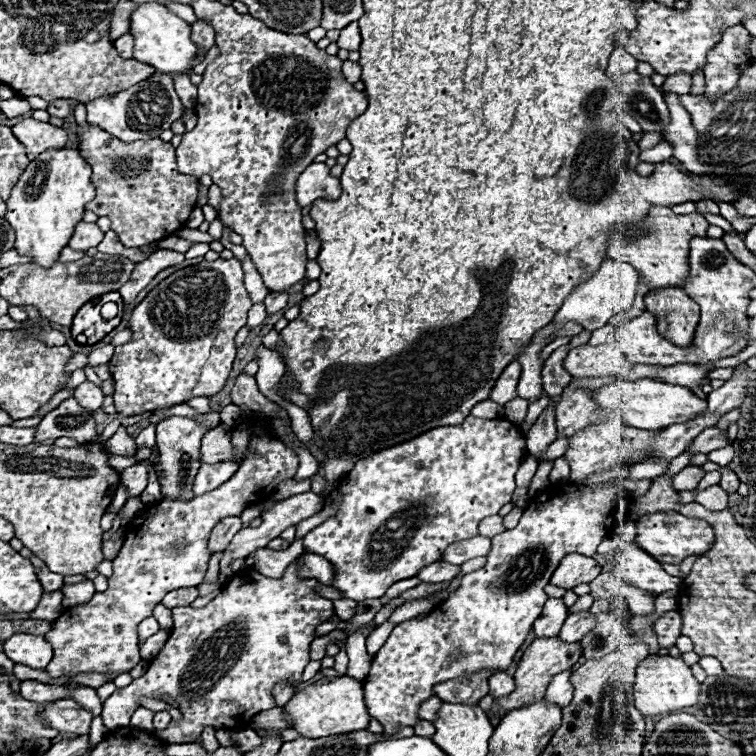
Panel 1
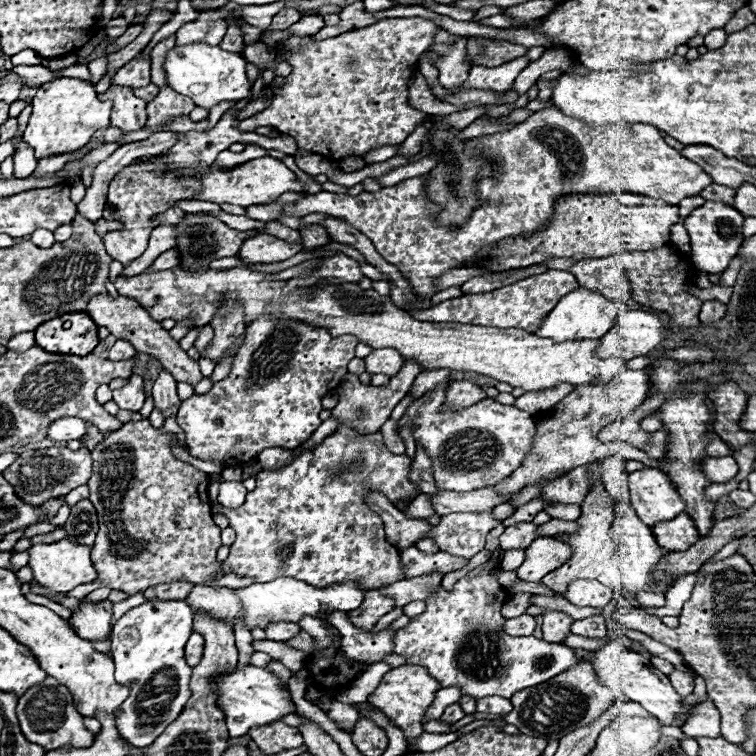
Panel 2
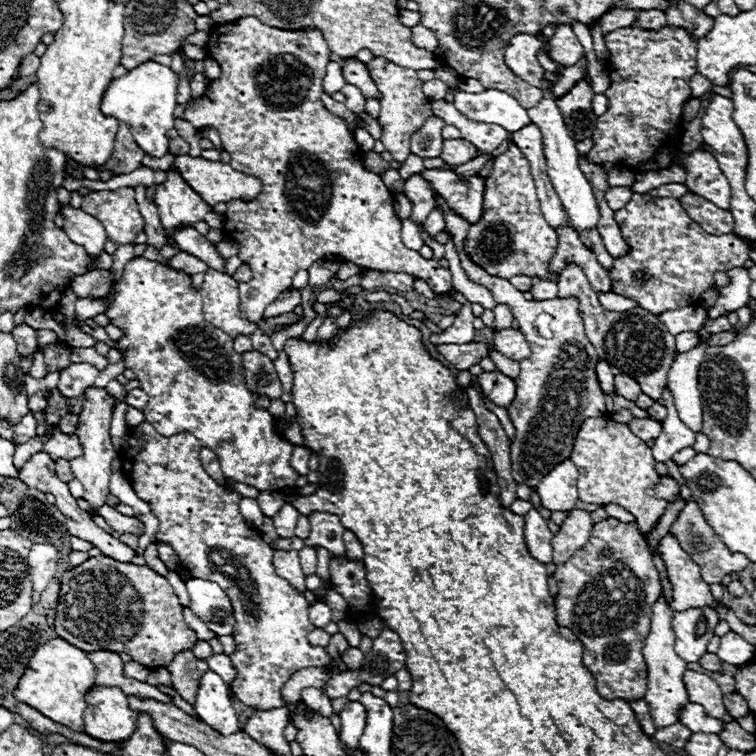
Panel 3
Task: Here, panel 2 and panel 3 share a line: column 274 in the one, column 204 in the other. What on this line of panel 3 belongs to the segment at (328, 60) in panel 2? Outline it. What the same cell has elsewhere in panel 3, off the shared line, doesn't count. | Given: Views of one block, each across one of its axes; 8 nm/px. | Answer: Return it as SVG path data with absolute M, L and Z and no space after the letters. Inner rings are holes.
M246 16L230 24L216 24L210 32L206 50L208 56L220 64L220 78L208 82L204 96L186 102L182 118L198 130L216 128L224 150L230 154L230 166L258 176L264 184L258 200L252 200L250 204L234 200L224 214L224 232L238 244L238 258L248 264L254 274L250 282L238 284L242 316L258 322L264 316L266 306L292 286L292 278L298 270L308 270L316 260L328 254L350 260L362 268L412 274L422 278L438 294L446 294L452 288L448 268L442 268L436 260L422 258L402 244L402 226L394 212L394 194L384 186L378 174L364 168L362 150L348 124L324 108L320 88L326 64L330 62L330 50L322 32L280 30L262 24L258 18Z

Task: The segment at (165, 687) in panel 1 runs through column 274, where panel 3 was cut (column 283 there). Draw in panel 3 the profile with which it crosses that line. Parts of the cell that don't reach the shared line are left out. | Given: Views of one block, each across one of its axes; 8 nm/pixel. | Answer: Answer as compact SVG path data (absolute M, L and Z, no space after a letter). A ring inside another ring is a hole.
M142 422L134 428L128 428L126 442L128 448L120 452L122 470L128 476L136 496L150 506L150 510L160 522L156 542L170 544L178 554L182 568L188 570L192 576L202 576L204 580L214 580L222 584L222 588L226 588L226 594L230 596L230 602L234 604L236 626L232 636L236 642L236 652L230 654L230 660L240 676L236 676L236 680L230 684L232 692L240 702L252 706L254 710L270 710L284 706L280 690L294 672L308 666L326 668L332 660L332 656L324 648L312 648L312 644L308 642L308 634L314 630L314 624L308 618L306 598L298 594L288 584L288 580L276 574L272 564L274 550L262 540L256 528L252 530L252 526L244 520L240 512L242 494L232 488L230 480L220 486L212 476L204 472L200 464L202 446L190 432L162 436L152 428L152 424Z

